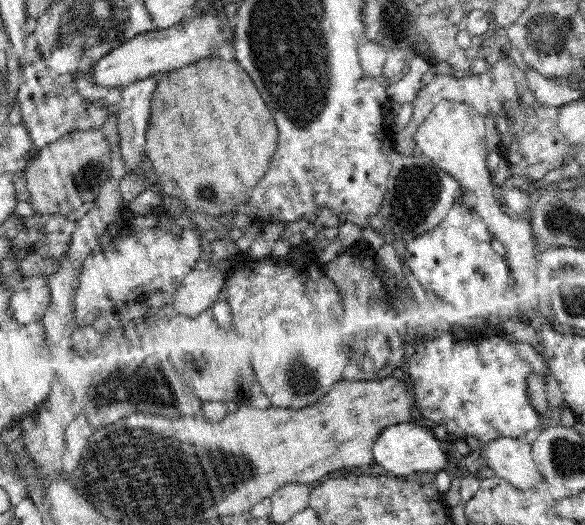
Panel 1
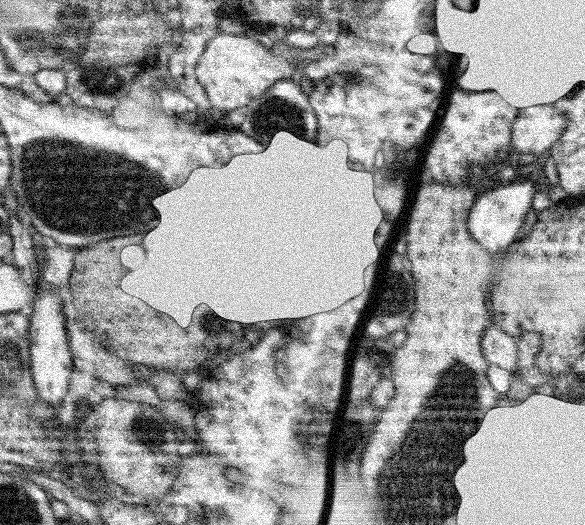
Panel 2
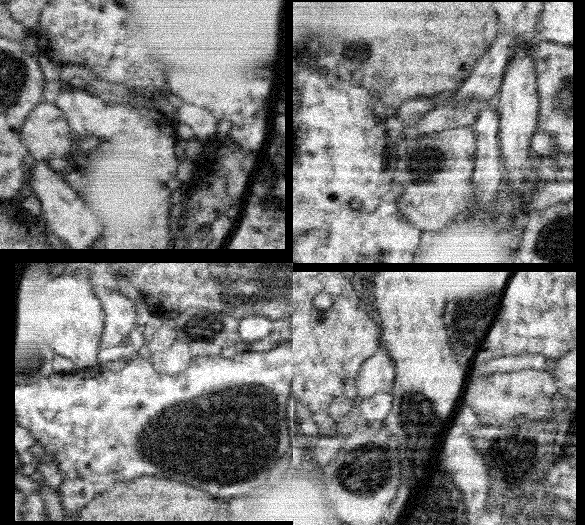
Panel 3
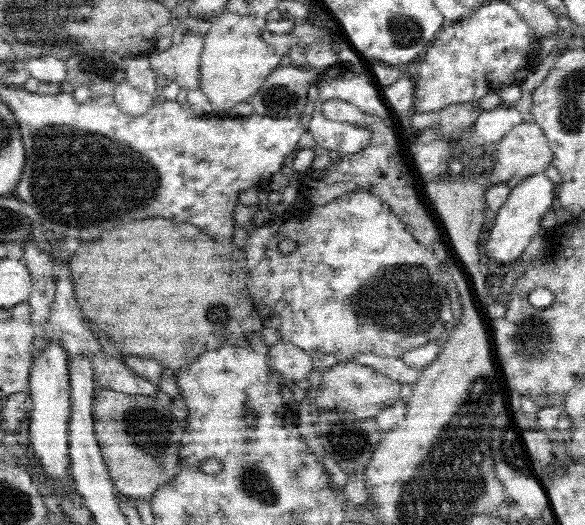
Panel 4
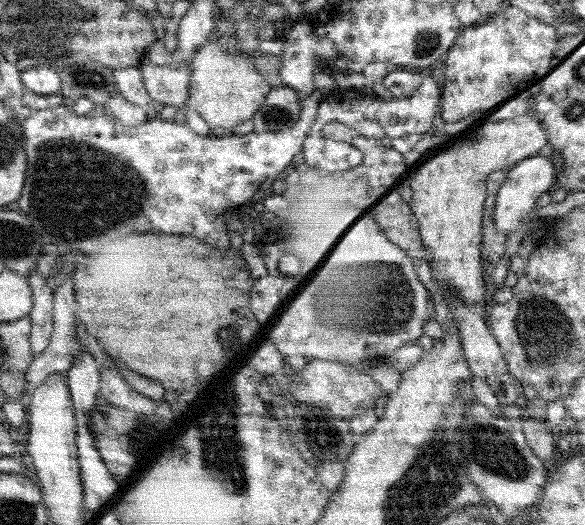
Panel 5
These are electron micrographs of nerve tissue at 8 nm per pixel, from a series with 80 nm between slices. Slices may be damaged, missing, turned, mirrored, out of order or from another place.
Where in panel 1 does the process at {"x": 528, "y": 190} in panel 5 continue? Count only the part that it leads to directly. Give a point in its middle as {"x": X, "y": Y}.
{"x": 402, "y": 450}

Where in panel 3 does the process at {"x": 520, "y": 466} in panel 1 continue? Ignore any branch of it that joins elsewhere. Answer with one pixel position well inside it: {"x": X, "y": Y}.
{"x": 45, "y": 136}

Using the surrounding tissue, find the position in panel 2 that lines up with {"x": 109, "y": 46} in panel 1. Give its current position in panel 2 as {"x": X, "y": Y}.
{"x": 28, "y": 358}

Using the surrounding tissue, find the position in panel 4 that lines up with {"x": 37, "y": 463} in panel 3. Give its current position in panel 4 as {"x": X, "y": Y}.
{"x": 264, "y": 206}

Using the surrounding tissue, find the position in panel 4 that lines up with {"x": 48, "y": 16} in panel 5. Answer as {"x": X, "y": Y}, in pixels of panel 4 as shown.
{"x": 51, "y": 6}

